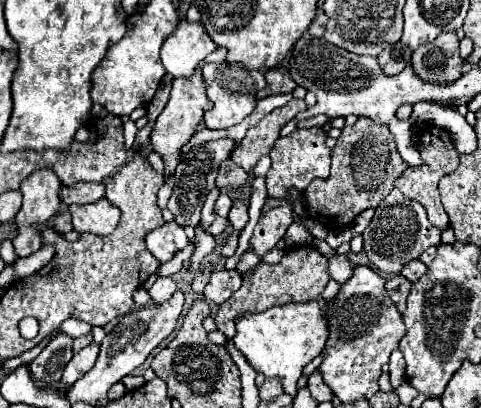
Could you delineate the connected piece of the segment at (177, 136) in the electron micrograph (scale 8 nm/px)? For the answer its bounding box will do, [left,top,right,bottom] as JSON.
[150,67,212,177]

